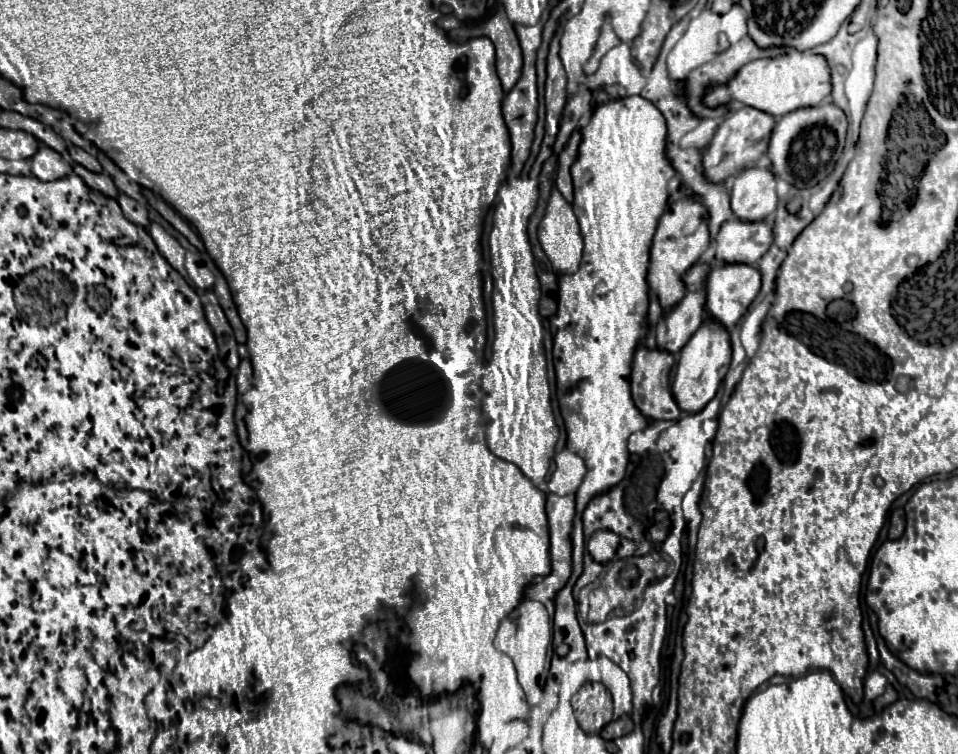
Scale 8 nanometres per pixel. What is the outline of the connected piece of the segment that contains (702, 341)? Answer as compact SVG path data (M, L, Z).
M706 318L704 324L698 328L698 332L688 340L688 344L678 354L678 364L672 378L672 396L682 412L696 414L704 410L704 406L716 396L722 378L728 372L730 358L732 358L732 348L728 330L718 322Z

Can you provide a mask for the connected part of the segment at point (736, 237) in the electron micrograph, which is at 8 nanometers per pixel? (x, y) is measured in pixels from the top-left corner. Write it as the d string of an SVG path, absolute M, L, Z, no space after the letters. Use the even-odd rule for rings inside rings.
M732 218L722 224L716 236L716 260L720 264L748 264L754 266L770 248L770 222L738 222Z

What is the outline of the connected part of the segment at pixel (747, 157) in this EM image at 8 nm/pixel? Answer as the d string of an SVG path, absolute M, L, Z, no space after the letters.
M750 106L738 108L732 116L728 116L716 130L712 142L704 150L702 156L702 168L704 168L704 178L718 184L724 182L726 178L756 166L760 156L766 152L766 142L770 140L770 130L774 128L774 118L766 112L754 110Z

